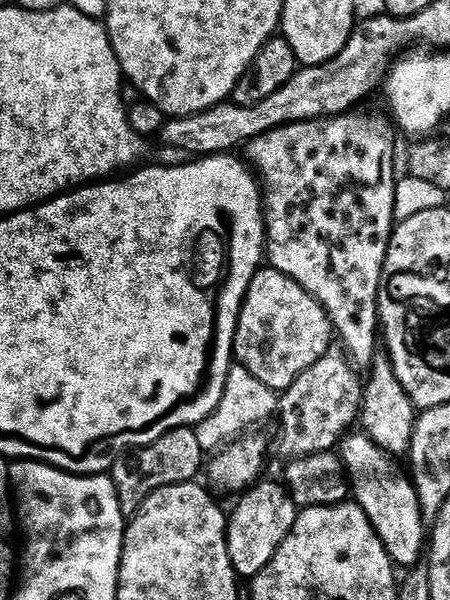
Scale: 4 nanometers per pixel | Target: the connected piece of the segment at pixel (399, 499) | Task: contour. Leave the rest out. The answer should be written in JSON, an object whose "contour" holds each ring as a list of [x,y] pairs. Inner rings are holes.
{"contour":[[[364,433],[346,434],[339,444],[339,454],[349,476],[352,498],[367,513],[379,541],[398,568],[412,569],[422,562],[427,551],[427,520],[421,511],[412,478],[397,468],[398,460],[388,455]]]}

